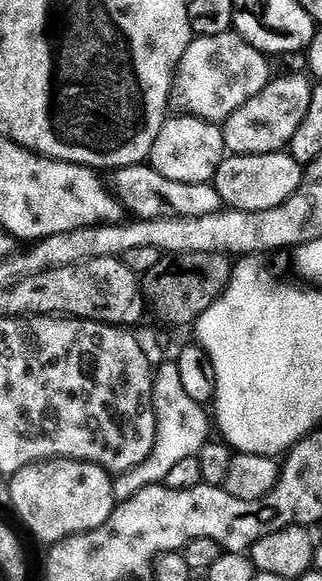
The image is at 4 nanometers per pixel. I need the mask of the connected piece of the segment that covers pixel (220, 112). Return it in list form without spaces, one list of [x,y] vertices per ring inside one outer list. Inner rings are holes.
[[[231,29],[219,35],[200,35],[191,38],[188,49],[178,61],[178,69],[174,72],[174,86],[172,88],[173,106],[178,106],[179,112],[197,115],[199,119],[211,121],[225,121],[240,105],[248,102],[256,93],[270,84],[270,63],[266,52],[257,49],[248,42],[243,35]]]

